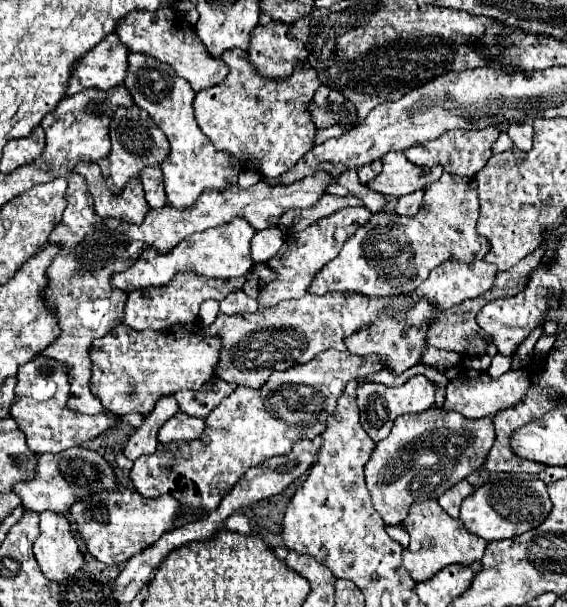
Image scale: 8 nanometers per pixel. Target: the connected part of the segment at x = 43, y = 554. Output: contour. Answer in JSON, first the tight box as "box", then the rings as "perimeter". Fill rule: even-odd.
{"box":[33,511,85,581],"perimeter":[[[51,511],[41,515],[41,533],[33,543],[33,553],[41,573],[51,581],[73,577],[85,565],[77,541],[69,531],[69,521]]]}

